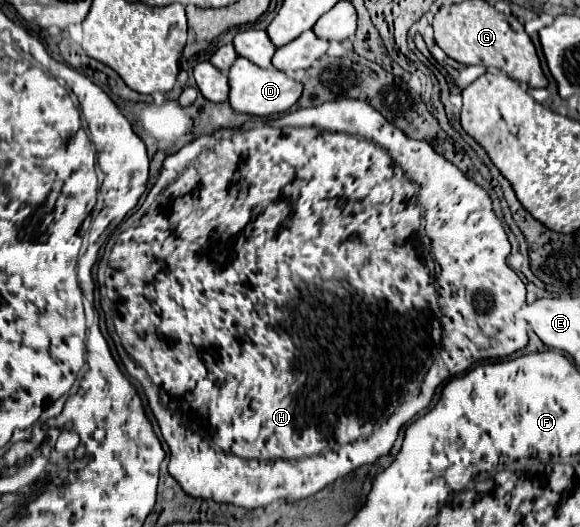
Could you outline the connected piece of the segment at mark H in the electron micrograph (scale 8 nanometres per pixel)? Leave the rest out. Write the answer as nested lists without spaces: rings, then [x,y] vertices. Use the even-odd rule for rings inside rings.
[[[337,99],[333,103],[325,103],[325,105],[319,105],[310,108],[298,108],[293,113],[285,113],[280,115],[275,120],[266,122],[265,118],[260,118],[244,123],[239,128],[224,128],[213,135],[205,135],[197,138],[193,143],[185,145],[183,149],[179,149],[175,155],[169,155],[163,163],[163,169],[161,169],[161,175],[157,179],[157,183],[153,185],[153,189],[149,191],[147,195],[147,201],[145,205],[124,220],[119,226],[119,241],[115,243],[115,247],[111,249],[111,255],[109,255],[109,263],[113,267],[113,283],[115,283],[115,291],[119,295],[117,299],[117,313],[114,309],[114,304],[104,294],[103,286],[99,287],[101,294],[101,309],[104,311],[106,319],[106,326],[108,333],[114,340],[117,352],[120,356],[124,366],[127,367],[129,375],[137,380],[140,385],[145,388],[144,392],[147,396],[147,401],[157,423],[159,423],[159,429],[163,433],[163,439],[167,441],[169,445],[169,473],[179,481],[179,485],[183,487],[185,493],[193,495],[193,497],[203,497],[203,499],[215,499],[219,503],[233,503],[233,505],[239,505],[239,507],[245,507],[245,509],[257,509],[257,507],[265,507],[265,505],[271,505],[275,503],[277,499],[281,501],[299,501],[299,499],[305,499],[305,497],[311,497],[315,495],[317,491],[321,491],[325,485],[333,483],[335,479],[347,475],[349,471],[361,467],[361,465],[369,465],[369,463],[375,463],[379,457],[387,455],[391,449],[393,449],[393,443],[397,439],[397,431],[405,426],[405,423],[409,423],[415,415],[419,415],[423,409],[429,407],[429,403],[433,401],[435,397],[435,391],[445,383],[449,381],[451,377],[459,375],[459,373],[465,373],[471,365],[483,361],[483,359],[503,359],[503,357],[509,357],[513,353],[517,353],[519,349],[523,349],[527,345],[527,323],[515,323],[515,313],[525,305],[525,297],[527,297],[527,289],[523,285],[523,281],[517,277],[517,273],[507,265],[507,255],[511,251],[511,245],[509,245],[509,239],[507,239],[507,233],[501,225],[501,221],[495,217],[493,213],[493,207],[491,207],[491,199],[487,195],[487,191],[483,187],[479,187],[475,181],[467,179],[455,165],[451,165],[445,157],[437,155],[433,151],[433,147],[427,143],[427,141],[415,141],[415,139],[409,139],[401,129],[397,129],[395,125],[391,125],[381,113],[377,113],[371,105],[365,105],[365,101],[353,101],[353,99]],[[433,263],[437,265],[437,269],[441,269],[441,327],[443,327],[443,333],[441,333],[441,341],[439,341],[439,295],[437,295],[437,283],[435,283],[435,271],[433,271]]]

